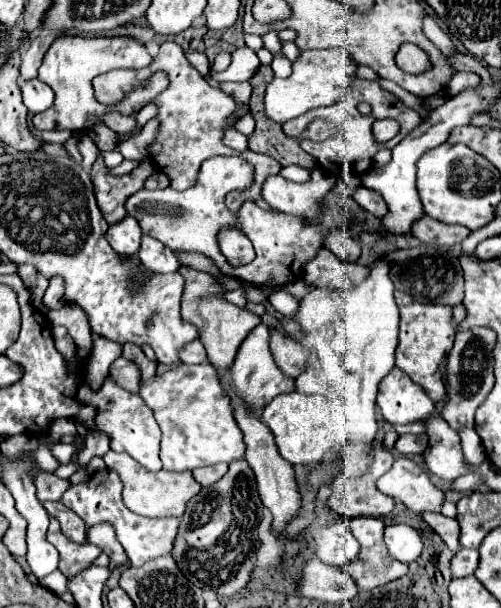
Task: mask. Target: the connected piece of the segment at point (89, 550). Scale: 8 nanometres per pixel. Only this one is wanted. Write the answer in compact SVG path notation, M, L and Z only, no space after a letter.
M50 518L48 540L60 550L60 566L58 566L58 570L66 578L74 578L76 574L80 574L82 570L86 570L102 554L102 550L98 546L90 544L90 542L78 544L78 542L72 542L70 538L66 538L62 534L60 524L56 522L56 518Z

